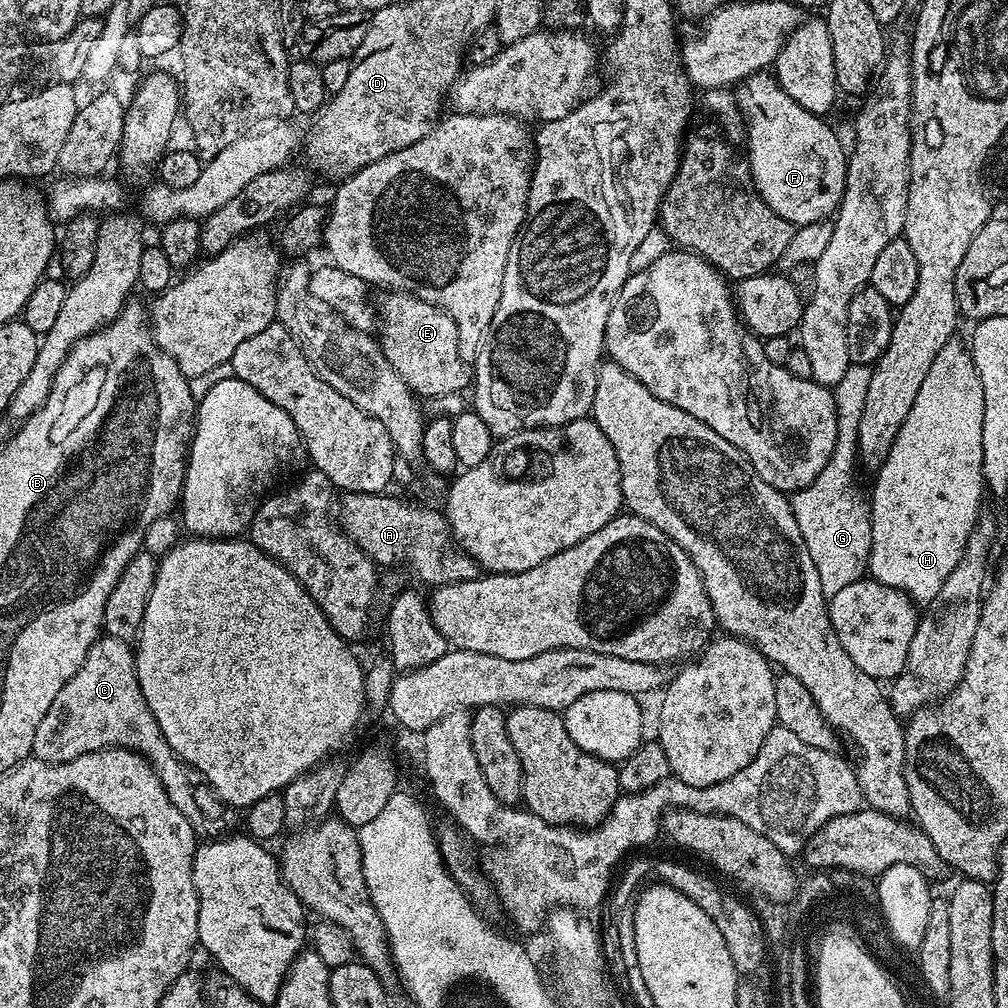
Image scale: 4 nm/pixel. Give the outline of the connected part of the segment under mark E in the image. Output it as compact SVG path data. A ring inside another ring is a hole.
M384 290L374 307L378 317L378 339L382 354L417 397L452 396L470 384L470 368L458 350L458 330L438 306L411 296L409 292Z

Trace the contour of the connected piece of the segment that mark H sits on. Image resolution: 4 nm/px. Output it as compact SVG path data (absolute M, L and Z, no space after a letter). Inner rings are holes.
M953 338L938 350L938 358L930 362L930 370L926 370L926 378L922 378L922 386L918 389L918 398L914 398L914 406L910 406L910 414L906 414L906 422L902 422L902 430L898 430L898 438L894 438L894 446L890 446L890 454L882 462L882 466L875 473L876 485L870 492L870 554L868 555L867 575L871 579L877 580L879 584L885 584L891 588L897 588L899 592L904 592L912 597L916 602L927 602L933 600L938 590L942 590L942 582L950 578L950 570L958 566L962 554L968 545L970 534L975 530L976 525L982 515L980 509L980 499L986 496L986 487L983 478L983 448L982 448L982 420L983 420L983 392L982 384L978 378L978 370L972 361L969 352L969 345L960 338Z

